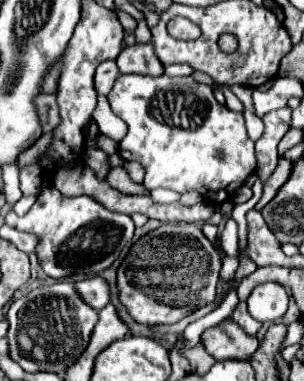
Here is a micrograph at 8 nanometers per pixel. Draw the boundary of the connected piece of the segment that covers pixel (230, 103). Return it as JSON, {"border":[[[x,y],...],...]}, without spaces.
{"border":[[[220,84],[215,90],[220,90],[224,93],[224,96],[226,98],[225,105],[228,109],[235,111],[235,112],[241,112],[243,111],[244,107],[241,101],[234,95],[234,93],[230,90],[229,86]]]}

